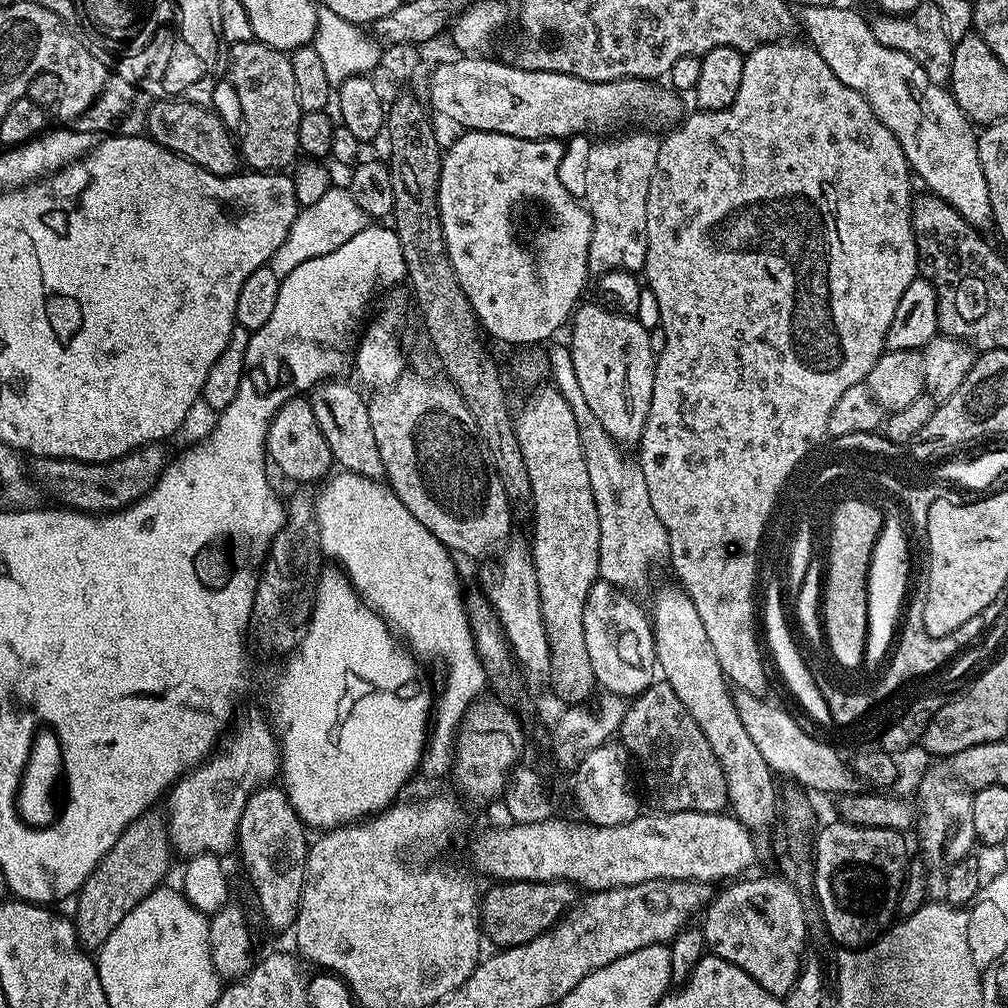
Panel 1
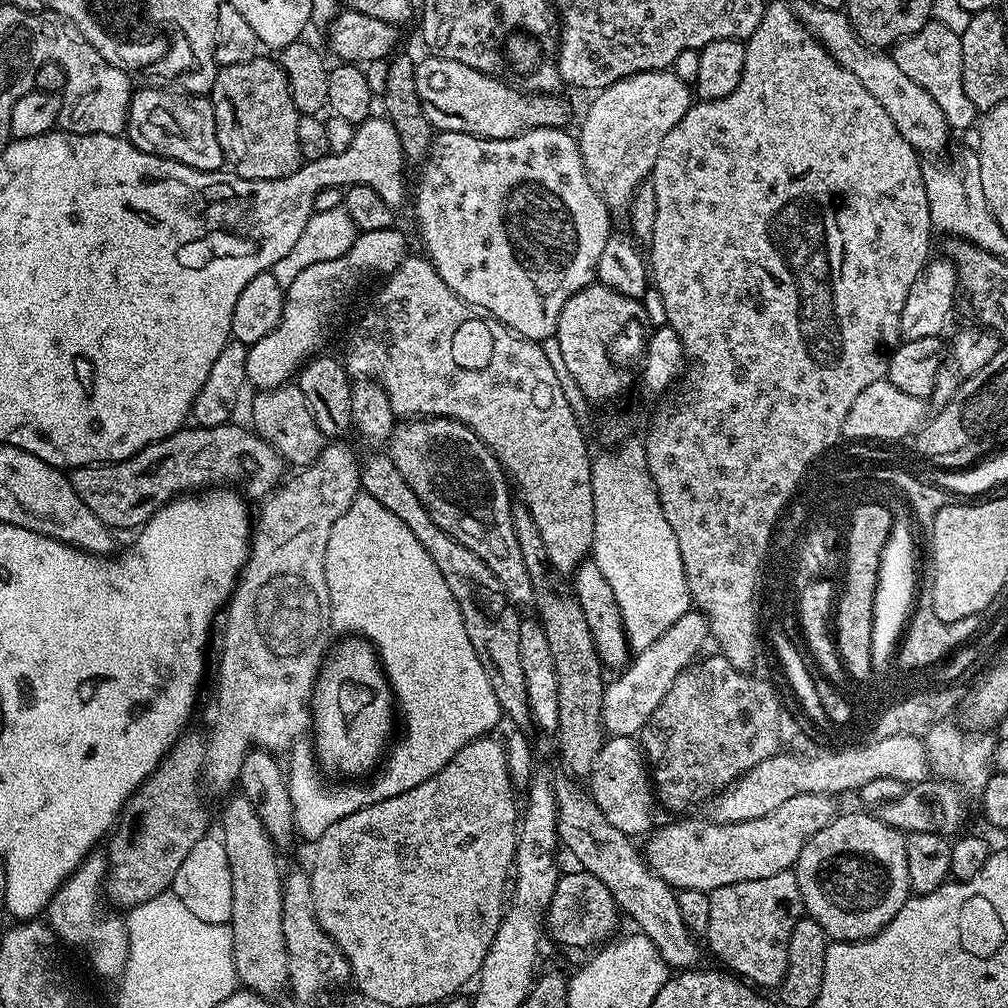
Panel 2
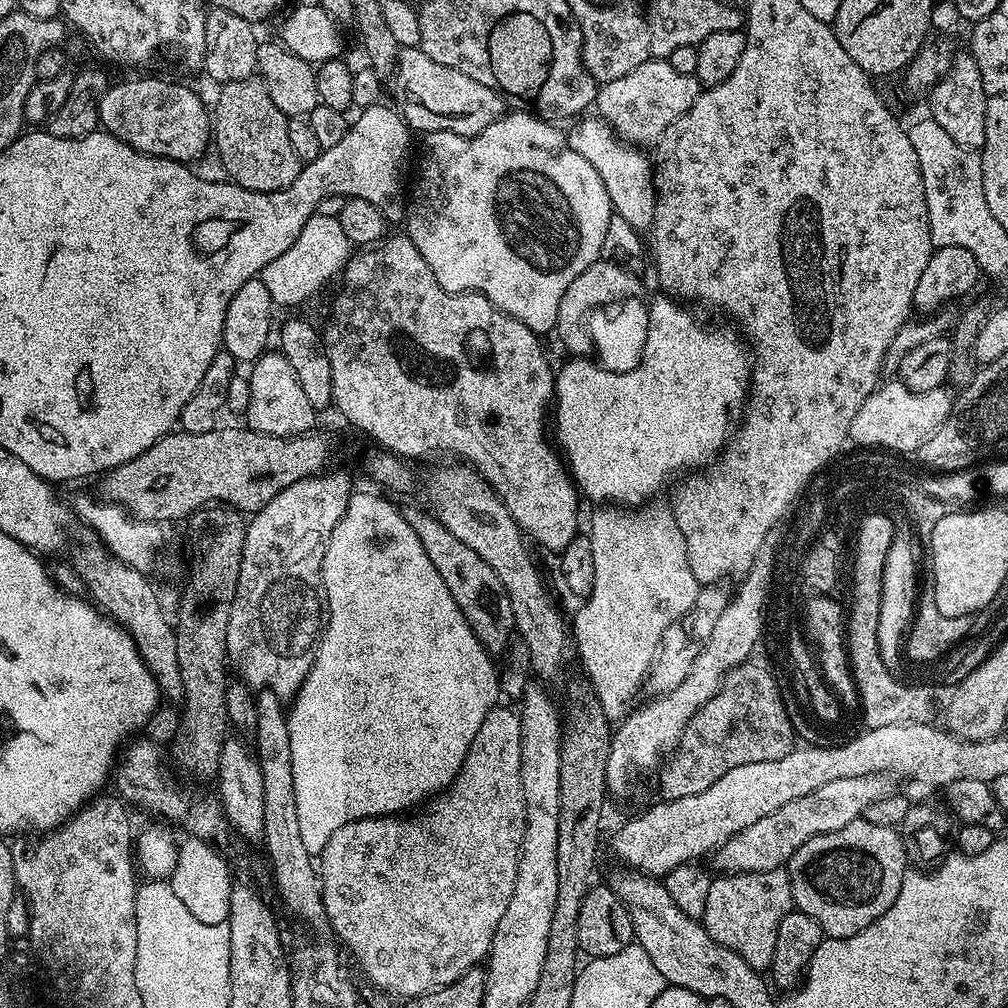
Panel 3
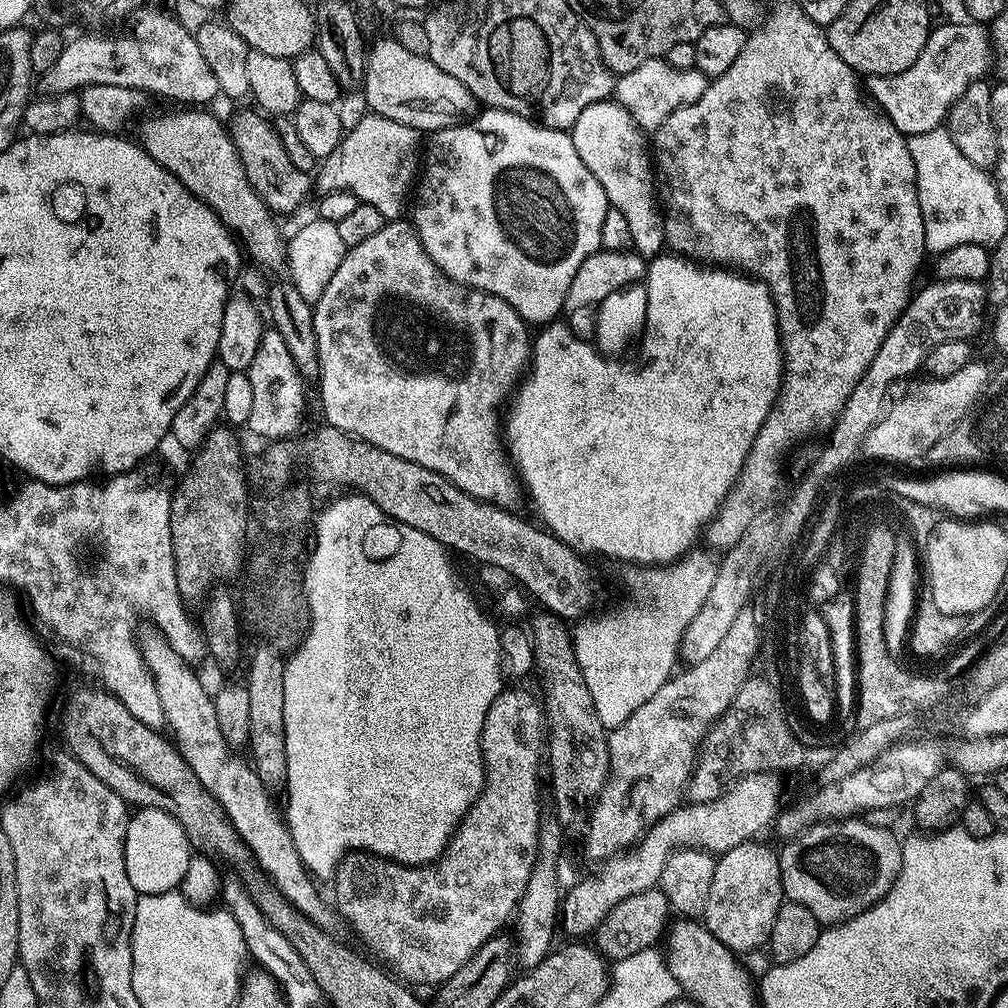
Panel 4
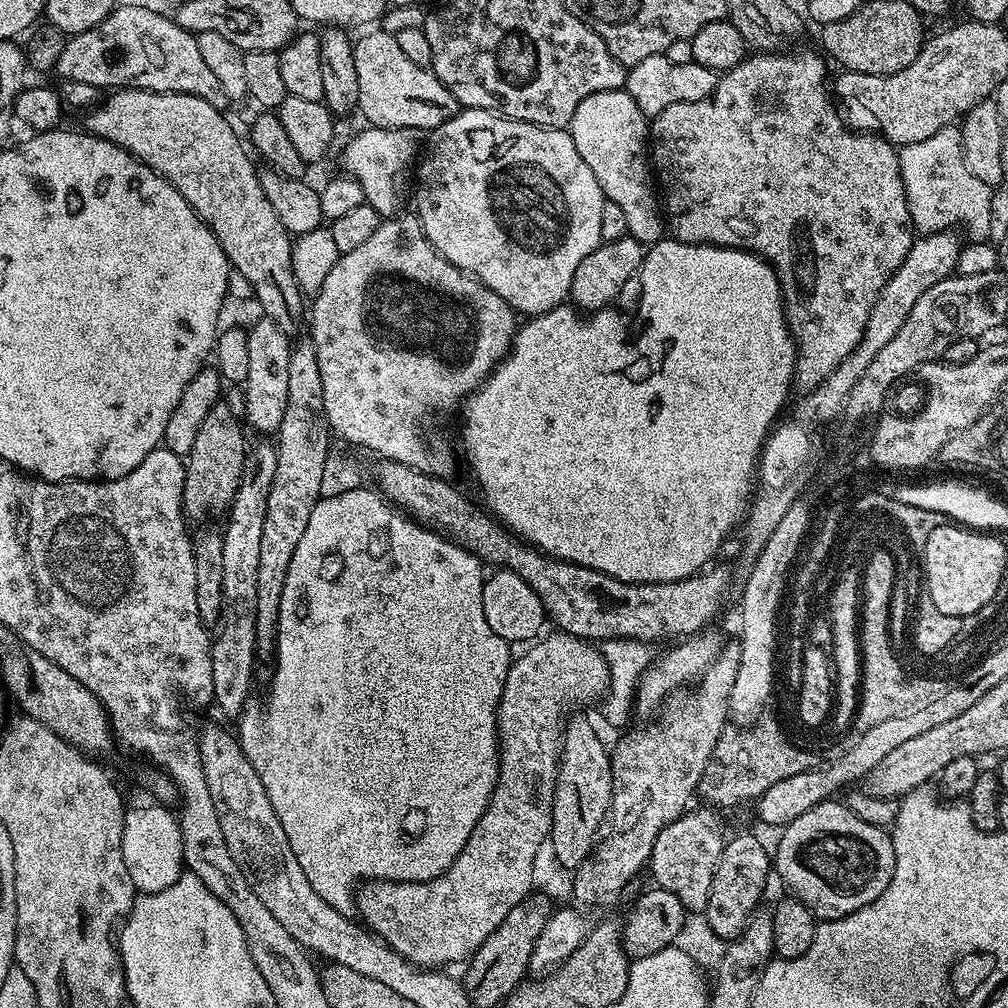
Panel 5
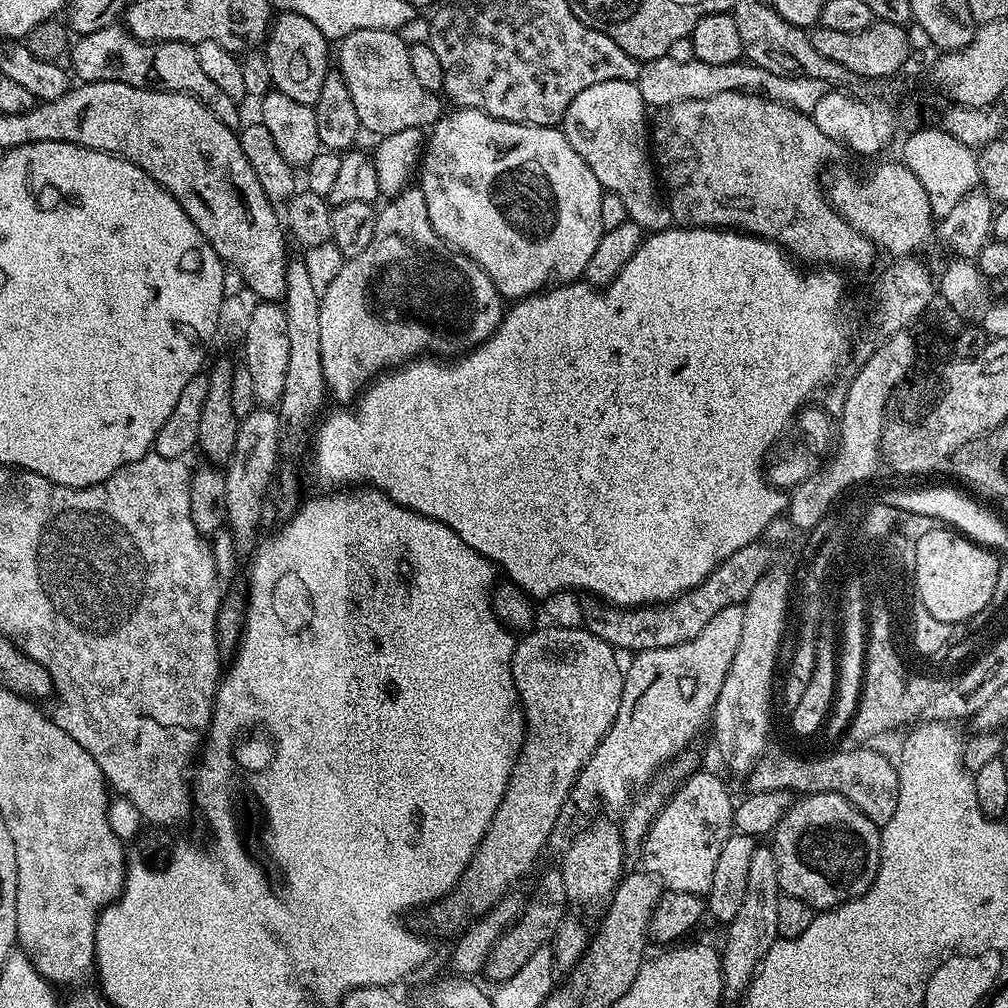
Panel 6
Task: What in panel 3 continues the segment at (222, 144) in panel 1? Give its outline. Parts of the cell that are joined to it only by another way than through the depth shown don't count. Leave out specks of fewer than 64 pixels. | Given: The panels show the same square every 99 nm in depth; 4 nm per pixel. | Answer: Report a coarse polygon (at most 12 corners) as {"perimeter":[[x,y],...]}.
{"perimeter":[[156,74],[109,83],[99,127],[131,148],[193,162],[210,108]]}

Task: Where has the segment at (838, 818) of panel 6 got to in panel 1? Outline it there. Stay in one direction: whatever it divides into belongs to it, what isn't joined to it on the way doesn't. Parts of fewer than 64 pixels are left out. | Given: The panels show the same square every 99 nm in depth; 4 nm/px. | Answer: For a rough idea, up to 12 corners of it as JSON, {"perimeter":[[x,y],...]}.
{"perimeter":[[894,830],[814,836],[814,897],[859,950],[893,923],[910,855]]}

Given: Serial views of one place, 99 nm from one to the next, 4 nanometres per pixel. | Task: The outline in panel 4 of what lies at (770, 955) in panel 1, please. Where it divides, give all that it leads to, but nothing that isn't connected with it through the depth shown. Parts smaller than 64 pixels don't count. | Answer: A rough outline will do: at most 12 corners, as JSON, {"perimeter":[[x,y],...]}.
{"perimeter":[[719,853],[702,917],[737,954],[763,949],[785,903],[780,857]]}

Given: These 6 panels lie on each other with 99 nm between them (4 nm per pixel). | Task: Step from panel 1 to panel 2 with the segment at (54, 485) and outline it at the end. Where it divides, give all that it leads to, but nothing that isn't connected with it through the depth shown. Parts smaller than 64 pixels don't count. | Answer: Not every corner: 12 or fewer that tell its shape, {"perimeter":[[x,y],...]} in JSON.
{"perimeter":[[185,426],[125,460],[71,469],[113,530],[231,486],[263,501],[284,459],[251,427]]}

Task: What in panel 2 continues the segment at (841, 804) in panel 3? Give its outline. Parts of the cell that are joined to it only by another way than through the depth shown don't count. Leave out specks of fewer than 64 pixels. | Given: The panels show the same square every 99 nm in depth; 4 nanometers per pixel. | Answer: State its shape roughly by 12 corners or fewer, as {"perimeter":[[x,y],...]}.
{"perimeter":[[827,792],[737,824],[656,828],[642,856],[673,890],[789,871],[836,819]]}

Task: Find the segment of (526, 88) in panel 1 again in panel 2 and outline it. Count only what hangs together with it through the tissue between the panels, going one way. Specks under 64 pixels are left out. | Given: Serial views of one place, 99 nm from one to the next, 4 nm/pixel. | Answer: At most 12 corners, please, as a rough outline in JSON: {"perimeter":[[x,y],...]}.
{"perimeter":[[431,54],[416,89],[433,129],[505,140],[567,125],[560,94],[525,92]]}

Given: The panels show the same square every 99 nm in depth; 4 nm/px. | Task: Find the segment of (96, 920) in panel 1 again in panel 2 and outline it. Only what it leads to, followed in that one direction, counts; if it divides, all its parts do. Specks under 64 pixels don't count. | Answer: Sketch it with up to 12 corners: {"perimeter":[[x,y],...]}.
{"perimeter":[[185,731],[107,841],[106,896],[169,891],[209,835],[208,745]]}

